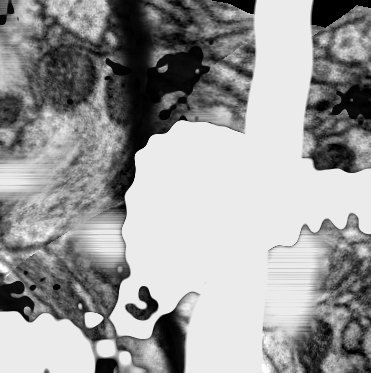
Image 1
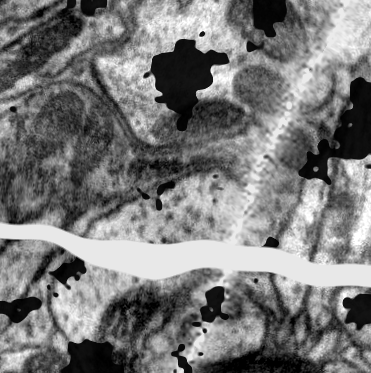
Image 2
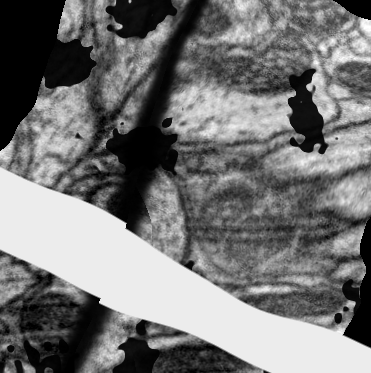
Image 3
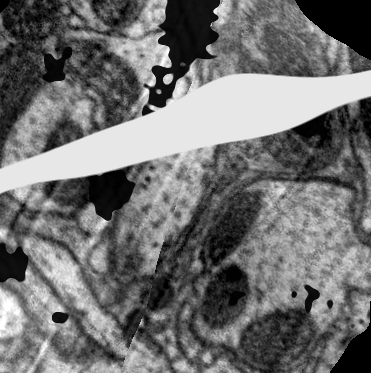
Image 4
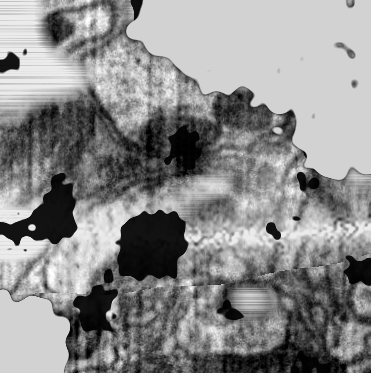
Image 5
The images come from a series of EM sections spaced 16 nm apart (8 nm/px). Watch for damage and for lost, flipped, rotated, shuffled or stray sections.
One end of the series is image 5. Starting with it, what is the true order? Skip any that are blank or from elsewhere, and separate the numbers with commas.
5, 1, 3, 4, 2

